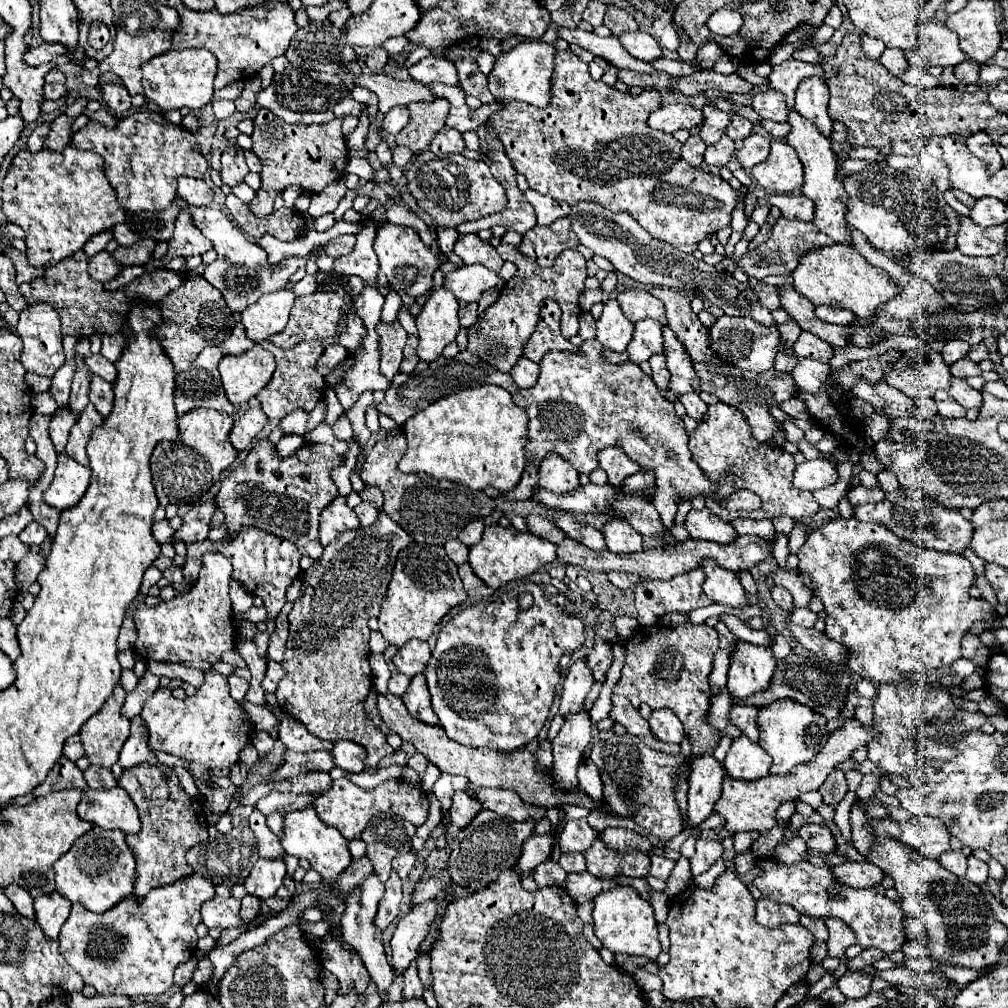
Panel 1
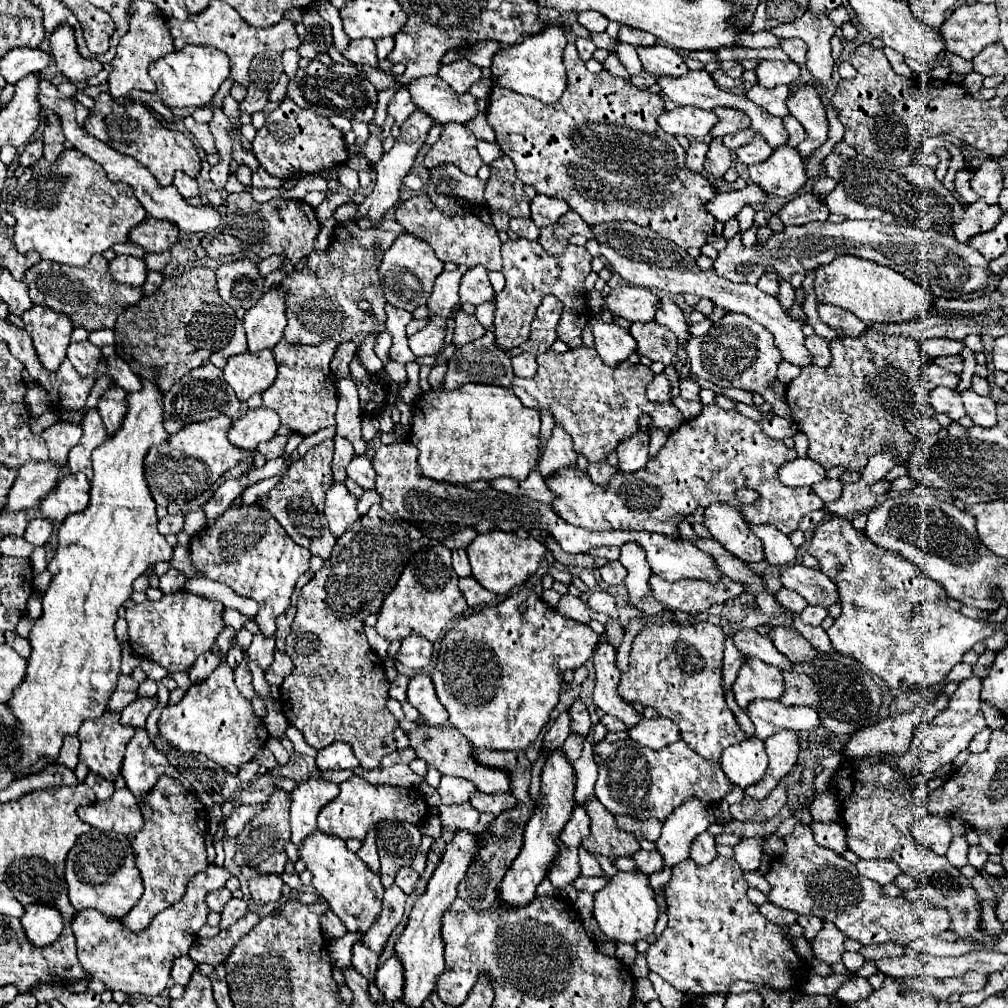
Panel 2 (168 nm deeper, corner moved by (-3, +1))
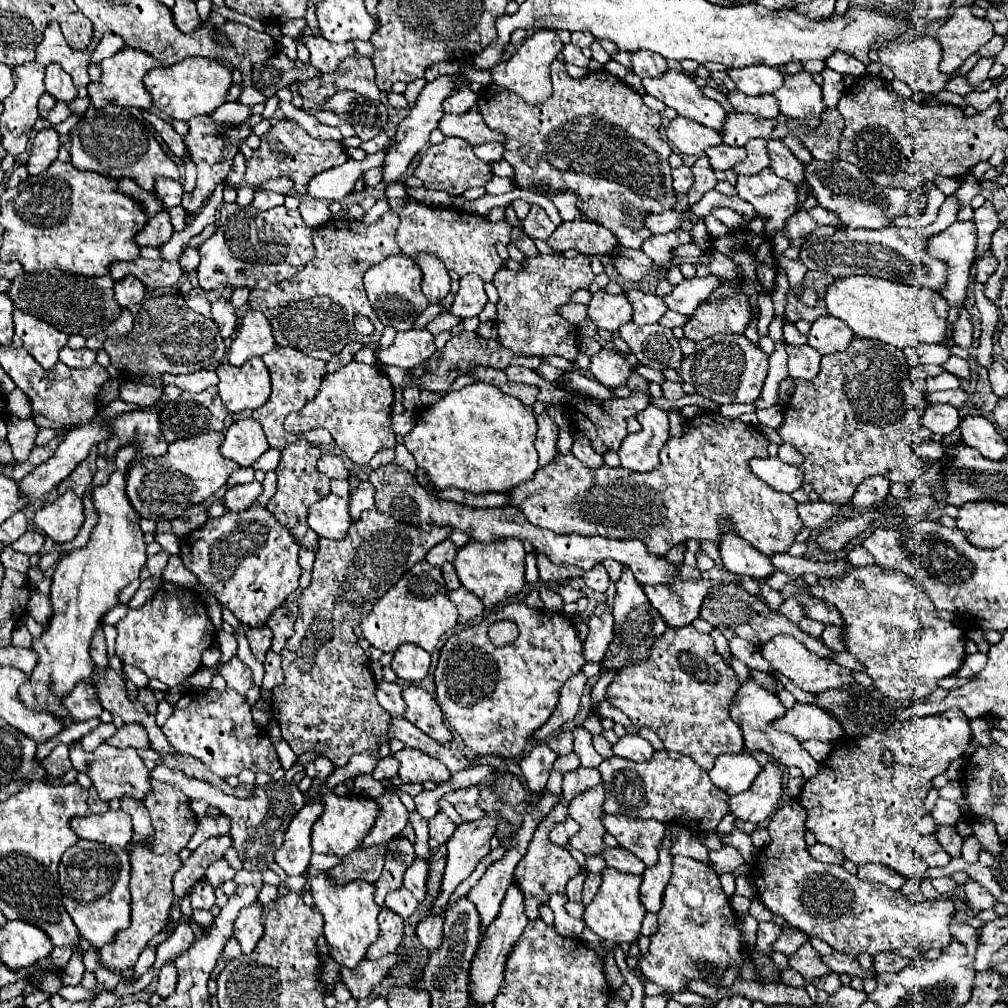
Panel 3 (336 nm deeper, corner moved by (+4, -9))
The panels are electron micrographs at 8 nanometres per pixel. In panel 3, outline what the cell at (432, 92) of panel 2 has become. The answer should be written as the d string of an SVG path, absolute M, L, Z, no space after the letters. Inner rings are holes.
M476 106L464 114L444 114L444 118L438 122L438 128L442 130L444 136L464 138L472 146L482 144L482 142L504 142L502 134L488 130Z

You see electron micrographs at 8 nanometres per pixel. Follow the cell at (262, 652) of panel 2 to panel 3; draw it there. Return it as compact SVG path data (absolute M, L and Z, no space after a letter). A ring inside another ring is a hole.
M266 626L260 628L260 630L248 628L248 630L246 630L246 638L248 638L248 642L250 642L250 648L252 648L252 654L256 656L256 660L258 660L258 662L264 662L264 654L270 650L272 630L268 630Z

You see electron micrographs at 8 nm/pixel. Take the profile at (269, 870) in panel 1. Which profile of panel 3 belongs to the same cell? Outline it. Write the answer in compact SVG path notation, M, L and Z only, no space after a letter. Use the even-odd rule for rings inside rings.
M260 902L244 906L238 912L238 918L234 922L234 938L238 938L244 954L250 954L262 938L262 914L264 906Z

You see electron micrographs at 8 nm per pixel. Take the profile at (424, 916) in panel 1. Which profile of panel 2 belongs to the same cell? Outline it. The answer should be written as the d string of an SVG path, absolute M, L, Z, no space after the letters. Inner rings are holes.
M391 956L375 976L377 988L383 992L385 1002L395 1002L403 996L403 966L395 956Z

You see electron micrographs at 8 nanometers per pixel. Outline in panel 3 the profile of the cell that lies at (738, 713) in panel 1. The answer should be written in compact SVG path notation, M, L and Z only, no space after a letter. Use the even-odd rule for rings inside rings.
M796 704L792 710L786 710L782 718L772 722L772 728L792 734L798 742L834 742L844 736L840 724L826 710L810 704Z

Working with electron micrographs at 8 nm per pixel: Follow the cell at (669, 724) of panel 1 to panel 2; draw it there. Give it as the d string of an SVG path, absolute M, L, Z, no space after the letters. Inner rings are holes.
M641 718L639 724L635 724L635 728L629 730L629 738L635 740L641 746L653 748L653 750L661 750L663 746L677 742L679 736L679 728L673 720L667 718Z

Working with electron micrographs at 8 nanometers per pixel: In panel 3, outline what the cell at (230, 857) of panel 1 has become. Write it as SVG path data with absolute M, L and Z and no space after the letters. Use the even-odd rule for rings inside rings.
M158 764L150 772L150 776L156 778L156 780L160 780L160 782L166 782L166 784L178 788L178 790L182 790L190 800L202 798L210 806L216 806L220 812L228 814L232 818L230 836L234 840L234 848L238 852L238 858L242 860L242 864L244 864L246 870L264 872L264 870L268 870L272 866L274 852L282 846L282 840L284 840L284 828L282 828L282 824L288 826L290 820L294 818L294 814L306 802L304 794L298 790L298 786L294 782L286 782L284 778L278 780L278 782L270 782L270 784L258 788L252 798L242 800L242 798L228 796L222 790L216 790L214 786L208 786L208 782L200 782L200 780L188 778L180 770L172 770L172 768L166 768L162 764Z

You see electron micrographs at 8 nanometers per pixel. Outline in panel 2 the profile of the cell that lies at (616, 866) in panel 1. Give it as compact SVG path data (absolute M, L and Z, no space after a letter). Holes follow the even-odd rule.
M591 794L587 798L587 804L583 804L591 818L591 832L583 840L583 848L589 852L597 852L607 856L609 860L615 860L617 856L633 856L639 850L639 842L635 836L623 832L615 824L615 816L599 804L599 800Z

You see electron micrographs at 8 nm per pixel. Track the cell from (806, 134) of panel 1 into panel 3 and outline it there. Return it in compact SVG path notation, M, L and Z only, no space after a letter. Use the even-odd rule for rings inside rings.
M800 72L794 76L784 76L784 86L774 92L780 104L780 114L796 118L810 130L816 130L822 122L822 90L814 82L812 74Z

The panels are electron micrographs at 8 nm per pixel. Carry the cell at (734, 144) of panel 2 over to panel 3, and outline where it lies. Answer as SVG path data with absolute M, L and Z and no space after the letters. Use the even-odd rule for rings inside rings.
M718 144L718 146L708 148L706 156L710 158L710 164L716 170L728 170L734 164L738 164L740 160L744 160L746 152L744 152L744 148L732 148L732 146L726 146L726 144Z

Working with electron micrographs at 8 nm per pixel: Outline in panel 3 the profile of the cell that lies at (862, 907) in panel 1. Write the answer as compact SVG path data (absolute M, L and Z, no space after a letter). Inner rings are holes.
M784 802L770 818L768 832L772 842L758 854L752 882L760 892L762 904L776 916L782 916L790 926L800 928L812 938L820 938L832 948L856 956L878 954L884 950L900 950L904 946L932 950L946 948L952 940L948 924L954 912L954 902L908 902L898 890L864 882L846 872L842 866L824 864L808 854L804 840L806 810L796 802Z

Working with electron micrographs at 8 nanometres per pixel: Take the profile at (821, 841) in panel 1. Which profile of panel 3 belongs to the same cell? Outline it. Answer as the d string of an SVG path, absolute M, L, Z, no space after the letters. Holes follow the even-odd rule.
M820 842L810 846L810 854L812 854L812 858L816 858L820 862L828 862L828 864L842 864L846 860L844 854L840 854L840 850L834 850L834 848L820 844Z

